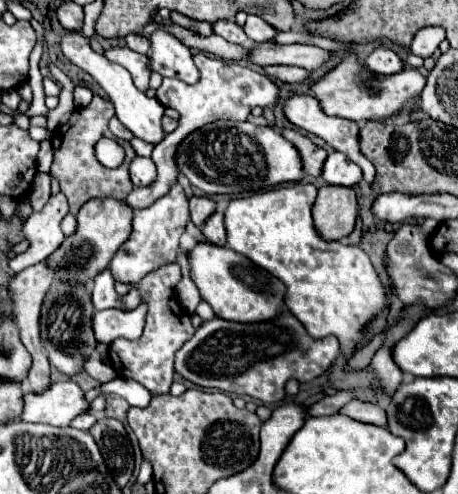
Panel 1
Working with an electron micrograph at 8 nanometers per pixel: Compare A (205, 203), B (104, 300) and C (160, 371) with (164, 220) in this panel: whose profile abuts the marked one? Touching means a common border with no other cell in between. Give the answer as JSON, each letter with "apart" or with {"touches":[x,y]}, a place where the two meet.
{"A":{"touches":[188,209]},"B":{"touches":[111,273]},"C":{"touches":[154,270]}}

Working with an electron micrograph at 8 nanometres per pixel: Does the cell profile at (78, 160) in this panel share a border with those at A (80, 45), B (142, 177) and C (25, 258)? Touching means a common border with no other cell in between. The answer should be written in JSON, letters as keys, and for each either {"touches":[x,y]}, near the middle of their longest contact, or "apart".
{"A":{"touches":[113,106]},"B":{"touches":[128,171]},"C":{"touches":[66,199]}}

